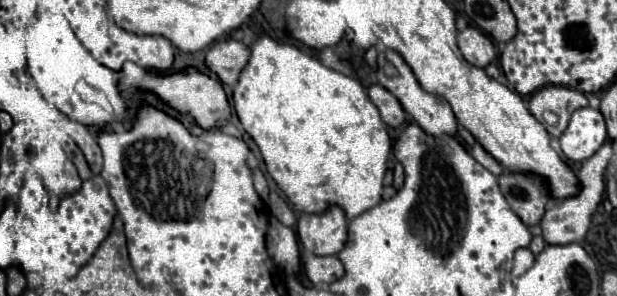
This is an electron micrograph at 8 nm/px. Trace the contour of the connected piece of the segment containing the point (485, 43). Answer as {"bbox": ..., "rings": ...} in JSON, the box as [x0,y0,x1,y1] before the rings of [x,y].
{"bbox":[457,27,495,67],"rings":[[[467,27],[457,35],[461,55],[475,67],[487,67],[495,59],[495,45],[491,37],[479,27]]]}

